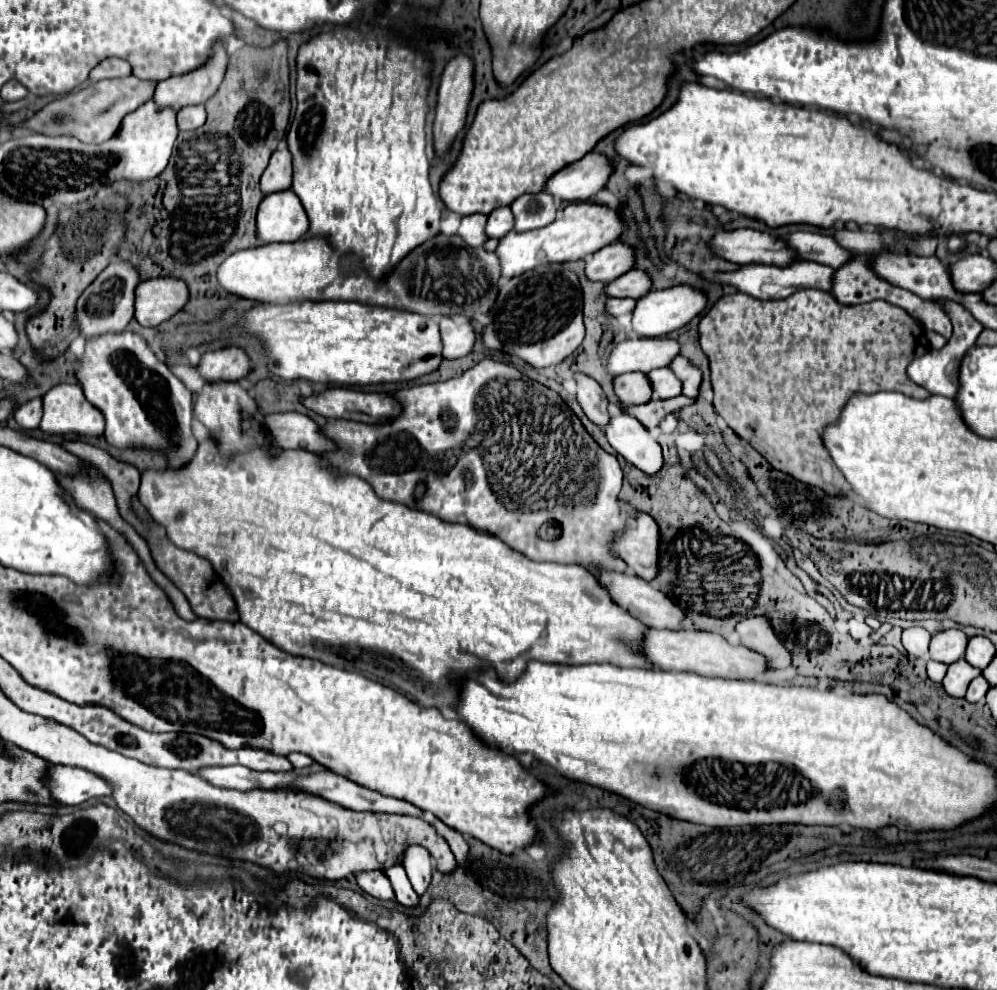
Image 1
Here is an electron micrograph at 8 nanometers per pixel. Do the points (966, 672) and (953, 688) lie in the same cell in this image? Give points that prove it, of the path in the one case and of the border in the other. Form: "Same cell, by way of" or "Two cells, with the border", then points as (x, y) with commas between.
Same cell, by way of (961, 680)

